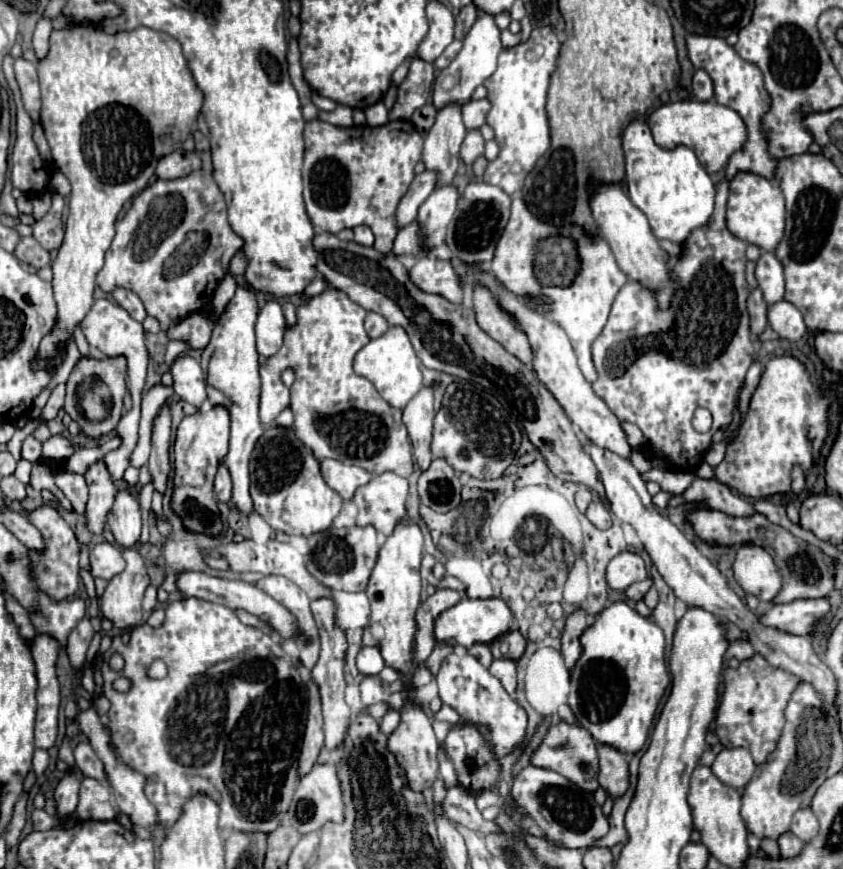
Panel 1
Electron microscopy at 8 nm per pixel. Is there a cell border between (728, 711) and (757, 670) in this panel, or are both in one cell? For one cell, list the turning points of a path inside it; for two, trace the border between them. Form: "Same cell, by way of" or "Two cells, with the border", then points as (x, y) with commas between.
Same cell, by way of (732, 696)

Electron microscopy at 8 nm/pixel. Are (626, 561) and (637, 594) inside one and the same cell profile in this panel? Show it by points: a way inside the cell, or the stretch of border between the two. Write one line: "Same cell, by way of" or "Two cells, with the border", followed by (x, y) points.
Two cells, with the border (623, 595), (624, 591), (626, 591), (633, 584), (642, 582), (643, 580), (649, 577)

